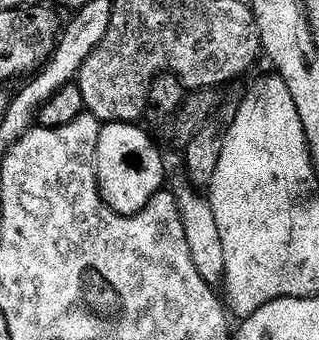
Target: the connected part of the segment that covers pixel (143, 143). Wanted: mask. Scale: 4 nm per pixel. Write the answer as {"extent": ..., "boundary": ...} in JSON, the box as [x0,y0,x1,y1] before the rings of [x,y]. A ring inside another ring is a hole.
{"extent":[94,122,163,214],"boundary":[[[104,122],[98,127],[94,149],[94,175],[98,192],[118,214],[135,214],[148,204],[158,190],[163,189],[162,156],[158,146],[141,130],[141,125],[130,122]]]}

